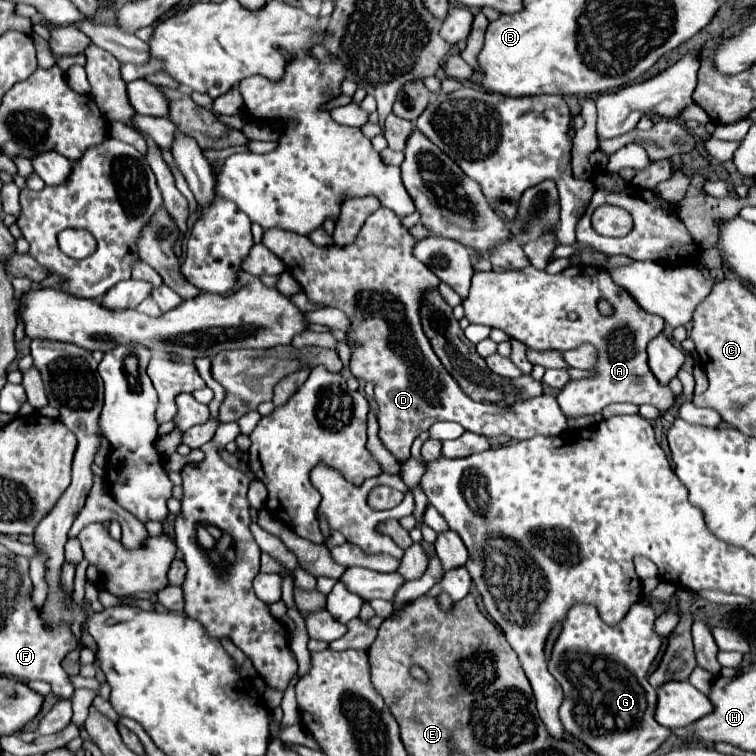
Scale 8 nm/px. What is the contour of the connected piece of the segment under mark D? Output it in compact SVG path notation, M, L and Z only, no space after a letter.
M384 207L366 219L356 243L350 247L316 247L308 237L284 229L268 229L262 235L262 245L284 261L296 281L304 285L304 293L310 301L342 309L350 317L352 331L348 337L362 343L352 349L350 373L356 379L376 385L378 437L396 459L408 457L412 441L436 421L456 421L466 431L484 435L486 439L508 435L512 441L524 441L537 435L562 433L568 426L567 418L554 397L540 395L504 409L492 403L472 401L460 391L456 381L452 381L432 351L420 323L424 295L436 289L440 279L412 257L414 243L416 239L402 227L400 219Z

